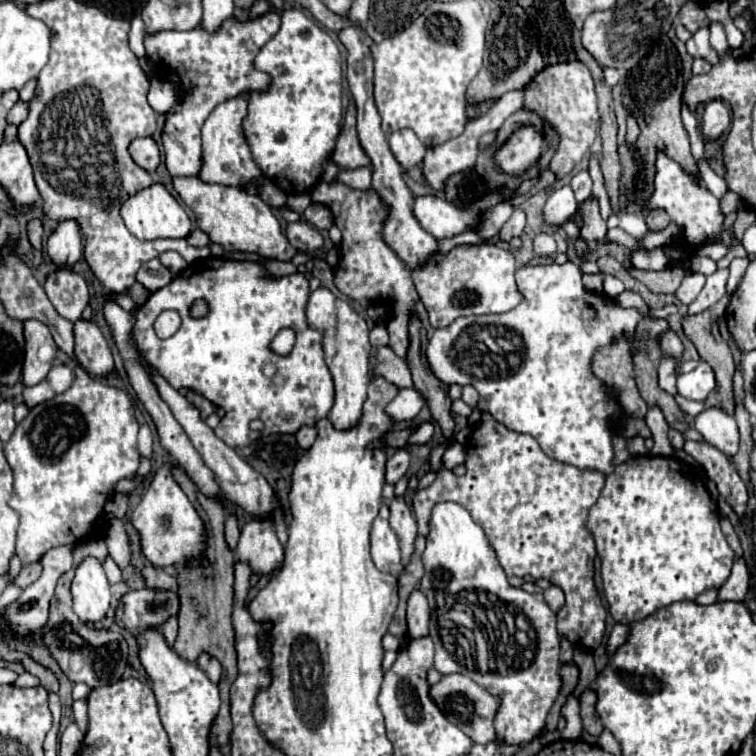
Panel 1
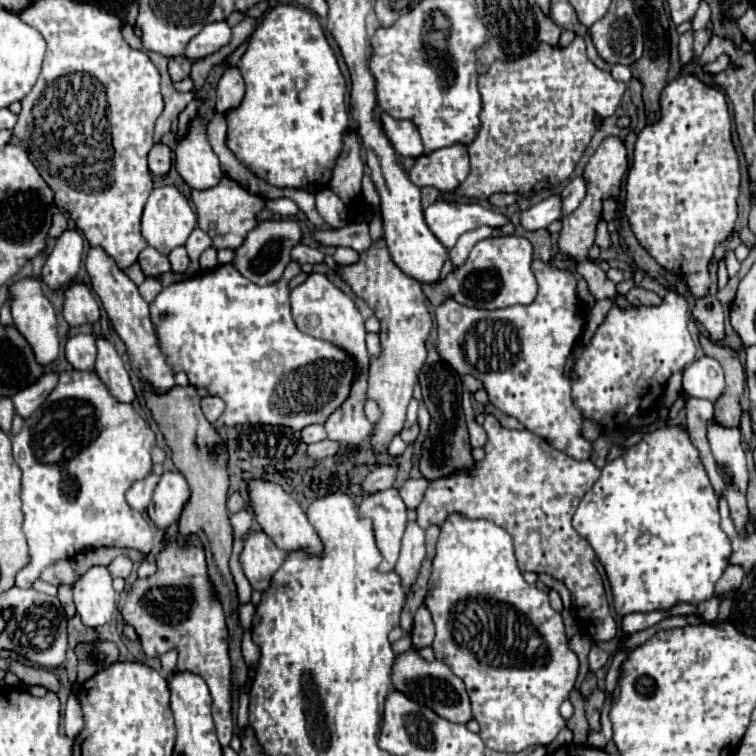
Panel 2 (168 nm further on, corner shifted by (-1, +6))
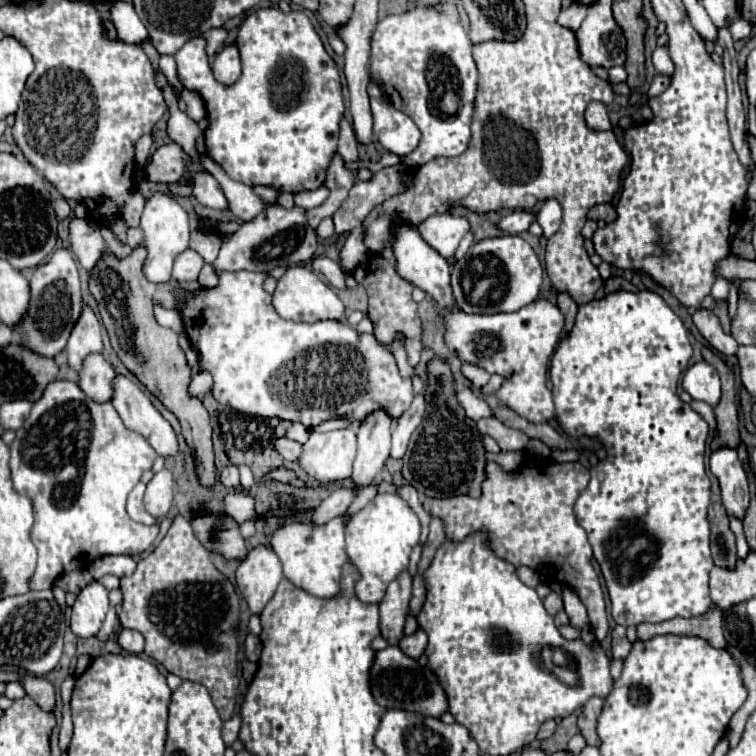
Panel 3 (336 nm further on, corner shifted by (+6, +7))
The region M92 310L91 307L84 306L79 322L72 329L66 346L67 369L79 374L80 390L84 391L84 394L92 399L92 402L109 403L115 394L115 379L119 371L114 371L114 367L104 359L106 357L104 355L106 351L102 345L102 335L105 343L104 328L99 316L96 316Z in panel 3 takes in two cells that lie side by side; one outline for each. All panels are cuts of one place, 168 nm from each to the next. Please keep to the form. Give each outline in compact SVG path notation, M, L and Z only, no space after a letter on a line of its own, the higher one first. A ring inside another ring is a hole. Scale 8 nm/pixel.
M83 307L79 322L73 327L67 342L67 369L75 371L76 374L83 370L84 361L90 355L106 353L102 345L102 335L105 343L103 324L92 310L91 307Z
M92 354L84 361L79 373L80 390L95 403L109 403L115 394L118 370L104 359L104 354Z

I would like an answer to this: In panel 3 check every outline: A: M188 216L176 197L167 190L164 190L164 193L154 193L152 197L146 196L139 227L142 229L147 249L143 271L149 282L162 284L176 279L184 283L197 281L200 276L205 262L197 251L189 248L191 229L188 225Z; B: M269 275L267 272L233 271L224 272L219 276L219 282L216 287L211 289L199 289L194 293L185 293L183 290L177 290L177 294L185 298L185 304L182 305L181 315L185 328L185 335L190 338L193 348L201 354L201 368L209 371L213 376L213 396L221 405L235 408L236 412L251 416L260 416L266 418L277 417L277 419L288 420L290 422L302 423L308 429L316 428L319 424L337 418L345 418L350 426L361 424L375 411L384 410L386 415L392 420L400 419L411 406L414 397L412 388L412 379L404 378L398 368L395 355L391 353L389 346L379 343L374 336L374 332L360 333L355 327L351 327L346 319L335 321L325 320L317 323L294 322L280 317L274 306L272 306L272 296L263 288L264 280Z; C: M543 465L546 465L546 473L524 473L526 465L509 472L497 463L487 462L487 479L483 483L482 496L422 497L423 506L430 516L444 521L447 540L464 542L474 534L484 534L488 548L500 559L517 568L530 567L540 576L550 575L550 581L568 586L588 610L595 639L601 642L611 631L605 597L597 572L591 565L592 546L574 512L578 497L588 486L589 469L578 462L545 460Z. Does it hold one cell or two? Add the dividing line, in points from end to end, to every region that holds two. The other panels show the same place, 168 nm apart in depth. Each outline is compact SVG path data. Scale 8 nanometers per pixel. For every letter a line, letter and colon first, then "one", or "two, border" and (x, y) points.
A: two, border (189, 248), (186, 248), (172, 263), (171, 276), (173, 278)
B: one
C: one

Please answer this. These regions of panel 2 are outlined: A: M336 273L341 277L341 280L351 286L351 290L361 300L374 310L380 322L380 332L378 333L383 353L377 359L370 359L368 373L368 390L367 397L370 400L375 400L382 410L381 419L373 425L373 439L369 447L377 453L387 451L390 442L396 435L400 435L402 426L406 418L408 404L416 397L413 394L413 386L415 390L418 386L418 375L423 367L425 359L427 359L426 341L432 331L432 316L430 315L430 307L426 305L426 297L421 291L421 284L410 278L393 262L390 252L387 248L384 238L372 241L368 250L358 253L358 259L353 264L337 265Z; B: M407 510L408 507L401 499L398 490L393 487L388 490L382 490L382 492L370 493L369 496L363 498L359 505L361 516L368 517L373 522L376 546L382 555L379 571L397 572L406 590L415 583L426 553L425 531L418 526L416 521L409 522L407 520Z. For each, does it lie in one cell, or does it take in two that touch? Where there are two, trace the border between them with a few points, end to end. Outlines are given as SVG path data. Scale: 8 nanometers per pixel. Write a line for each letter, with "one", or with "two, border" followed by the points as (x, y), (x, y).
A: one
B: two, border (408, 521), (401, 538), (394, 570)

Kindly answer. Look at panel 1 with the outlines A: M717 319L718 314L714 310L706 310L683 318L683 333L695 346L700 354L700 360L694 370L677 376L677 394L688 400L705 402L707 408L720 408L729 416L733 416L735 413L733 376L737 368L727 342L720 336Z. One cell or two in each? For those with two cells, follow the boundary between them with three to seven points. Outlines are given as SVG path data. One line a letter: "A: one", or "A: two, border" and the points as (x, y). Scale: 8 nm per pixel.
A: two, border (700, 359), (711, 367), (716, 382), (715, 387), (708, 394), (705, 401)

